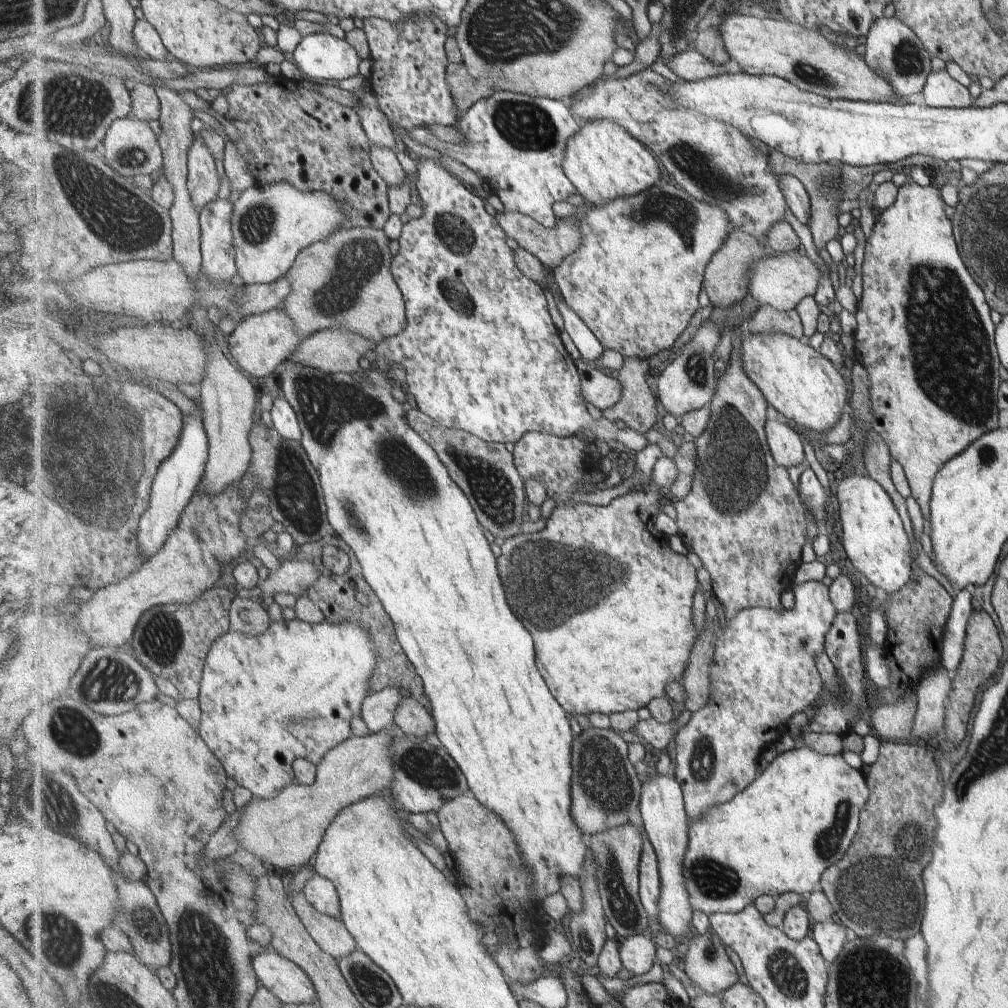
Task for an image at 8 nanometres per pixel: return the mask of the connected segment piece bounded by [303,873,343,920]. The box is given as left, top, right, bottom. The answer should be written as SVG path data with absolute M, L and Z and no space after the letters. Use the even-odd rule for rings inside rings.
M317 873L304 888L307 900L324 915L343 920L340 894L332 880Z

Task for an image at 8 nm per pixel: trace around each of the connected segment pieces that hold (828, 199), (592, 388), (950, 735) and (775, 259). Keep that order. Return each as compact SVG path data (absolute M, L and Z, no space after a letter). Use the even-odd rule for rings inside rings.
M771 150L768 157L770 158L769 166L767 166L768 172L773 172L778 175L784 173L792 174L804 182L812 200L811 210L813 211L813 223L811 224L811 229L813 238L818 250L823 250L833 238L837 238L837 232L839 232L839 220L837 220L837 216L835 216L835 208L837 208L841 198L843 198L840 173L841 164L817 163L812 165L799 162L777 150Z
M579 358L576 365L580 370L586 402L602 411L613 408L621 400L623 385L620 380L601 372L594 362Z
M972 611L966 624L966 635L964 637L964 652L960 657L958 667L951 674L949 706L944 710L944 733L947 740L951 740L953 744L959 744L959 740L965 736L969 710L973 706L975 692L981 684L987 682L987 678L993 676L993 672L999 666L999 656L1001 656L1001 644L999 644L999 638L997 638L997 630L995 630L993 621L986 612Z
M803 251L776 254L768 259L754 263L748 279L748 290L751 296L762 305L771 305L780 311L790 311L799 306L805 297L815 296L820 281L829 274L829 267L820 267Z

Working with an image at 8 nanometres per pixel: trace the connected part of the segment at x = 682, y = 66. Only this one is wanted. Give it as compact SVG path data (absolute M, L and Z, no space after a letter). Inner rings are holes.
M694 48L677 55L669 61L664 59L662 61L667 64L672 72L687 81L700 81L701 79L716 77L737 70L735 66L722 65L707 59L704 54L701 54L701 51Z

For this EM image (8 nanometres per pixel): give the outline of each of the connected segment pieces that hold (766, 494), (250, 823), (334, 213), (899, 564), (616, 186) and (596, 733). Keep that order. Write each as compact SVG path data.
M744 323L738 327L741 338L734 344L729 365L718 382L711 402L711 422L704 435L695 440L698 470L692 493L673 504L677 512L677 532L711 573L715 597L722 605L725 619L729 621L743 609L751 607L767 607L783 612L783 594L794 584L797 569L803 563L803 546L809 538L802 498L789 478L787 467L776 461L768 443L768 400L744 367L742 340L748 328Z
M391 727L389 730L370 733L363 738L353 736L335 749L331 749L324 760L317 765L316 782L311 786L301 785L296 781L295 784L283 789L276 797L254 798L243 810L244 816L239 824L239 836L237 836L237 829L234 833L239 846L262 857L266 864L269 864L270 868L276 872L289 873L311 866L326 830L343 808L392 786L394 768L390 744L401 732L401 729Z
M273 181L268 186L257 184L246 189L235 201L232 231L236 250L238 276L247 285L275 282L286 275L301 252L315 243L325 243L346 220L346 204L327 191L302 191L289 181Z
M852 474L838 486L844 550L854 568L887 595L896 593L911 574L911 546L887 491L869 475Z
M599 119L596 121L588 120L587 123L581 123L581 126L580 132L568 142L564 158L564 171L589 206L600 207L617 199L635 197L662 182L661 166L655 160L652 151L632 134L629 134L629 131L621 125L607 119Z
M589 727L575 738L572 748L573 820L589 838L620 826L631 824L639 815L642 783L629 760L629 746L615 729Z

